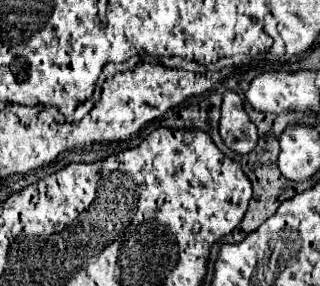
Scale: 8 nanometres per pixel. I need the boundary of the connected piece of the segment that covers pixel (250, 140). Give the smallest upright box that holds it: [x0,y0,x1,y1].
[220,91,258,153]

